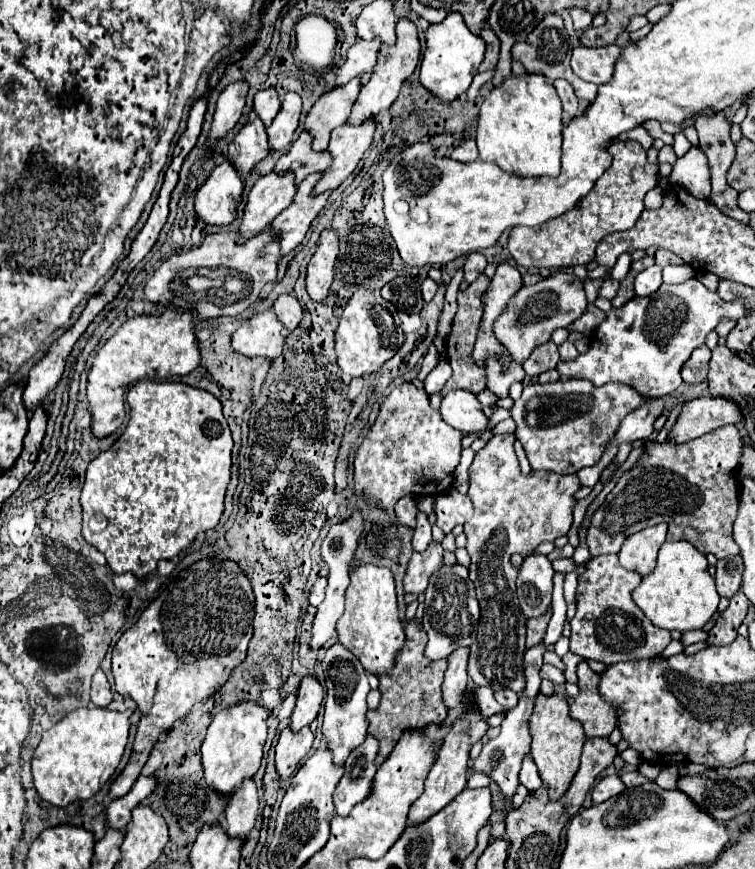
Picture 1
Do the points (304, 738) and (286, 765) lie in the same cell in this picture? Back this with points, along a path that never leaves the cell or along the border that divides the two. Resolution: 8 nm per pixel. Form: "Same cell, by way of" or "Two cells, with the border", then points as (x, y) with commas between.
Same cell, by way of (296, 754)

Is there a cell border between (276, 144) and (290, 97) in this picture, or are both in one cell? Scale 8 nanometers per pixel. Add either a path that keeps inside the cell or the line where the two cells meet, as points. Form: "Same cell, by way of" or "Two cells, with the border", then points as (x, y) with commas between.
Same cell, by way of (287, 118)

